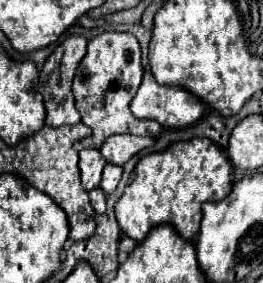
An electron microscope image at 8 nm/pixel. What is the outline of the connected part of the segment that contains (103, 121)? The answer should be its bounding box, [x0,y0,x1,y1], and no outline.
[73,33,161,149]

